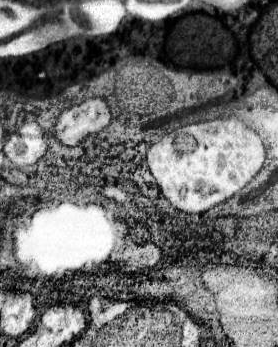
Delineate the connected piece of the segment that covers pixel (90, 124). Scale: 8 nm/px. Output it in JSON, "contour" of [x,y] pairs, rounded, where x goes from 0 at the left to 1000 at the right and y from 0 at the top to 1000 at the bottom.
{"contour":[[[335,280],[234,314],[198,360],[198,389],[227,418],[284,418],[313,389],[349,389],[399,360],[399,308],[378,285]]]}

